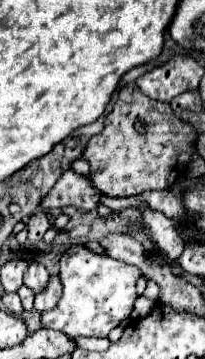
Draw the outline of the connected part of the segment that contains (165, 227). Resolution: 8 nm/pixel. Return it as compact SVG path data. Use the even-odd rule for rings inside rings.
M141 204L137 210L143 216L145 228L151 230L151 236L157 242L157 248L167 256L167 260L175 262L185 248L185 238L179 234L177 222L167 218L163 212L149 208L147 204Z

